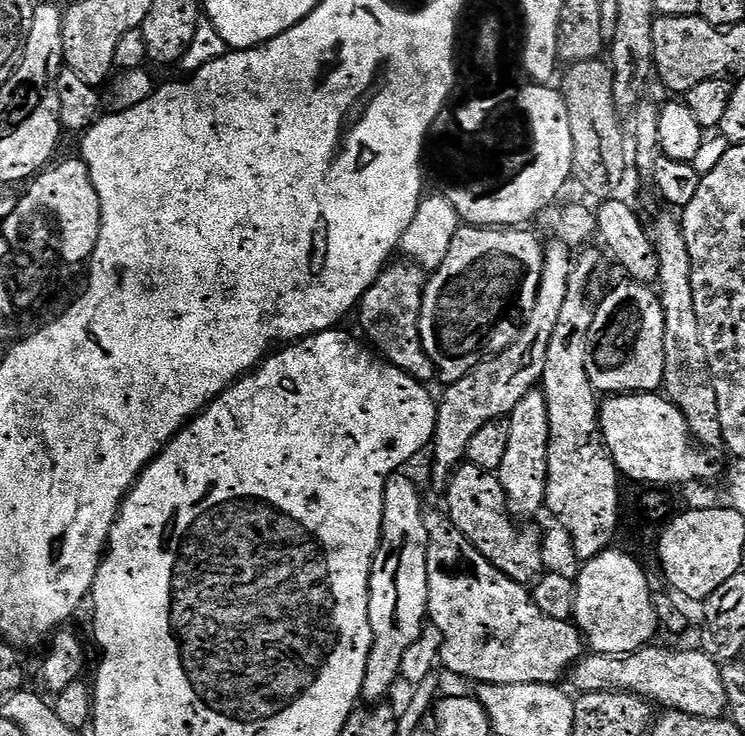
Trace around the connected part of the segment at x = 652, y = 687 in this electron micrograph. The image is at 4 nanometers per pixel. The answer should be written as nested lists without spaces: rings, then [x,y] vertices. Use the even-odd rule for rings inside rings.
[[[645,646],[625,656],[585,655],[568,669],[567,687],[576,694],[631,692],[634,696],[647,698],[653,705],[661,704],[661,709],[685,712],[707,720],[721,719],[729,711],[721,665],[717,661],[699,650],[675,652],[672,648],[656,647]]]

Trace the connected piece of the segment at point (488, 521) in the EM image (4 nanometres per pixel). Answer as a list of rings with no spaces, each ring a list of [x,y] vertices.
[[[464,462],[448,477],[446,487],[448,519],[498,571],[525,586],[540,579],[546,568],[540,536],[532,528],[516,528],[517,521],[506,511],[508,499],[504,496],[499,475],[483,472],[478,466]]]

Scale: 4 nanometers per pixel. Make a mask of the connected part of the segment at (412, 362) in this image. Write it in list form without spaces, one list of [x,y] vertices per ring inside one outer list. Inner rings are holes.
[[[393,263],[385,267],[380,277],[368,287],[366,294],[360,299],[360,328],[368,335],[367,343],[388,363],[410,374],[415,380],[428,382],[428,379],[433,379],[434,369],[420,341],[420,311],[426,273],[419,264],[400,263],[404,264]]]

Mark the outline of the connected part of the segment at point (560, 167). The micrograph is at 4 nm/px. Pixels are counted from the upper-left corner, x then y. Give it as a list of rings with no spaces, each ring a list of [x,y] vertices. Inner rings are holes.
[[[535,82],[525,83],[528,92],[524,92],[524,108],[528,108],[528,116],[532,116],[532,132],[536,132],[536,164],[516,180],[516,184],[508,184],[500,196],[472,196],[472,192],[452,192],[450,206],[460,215],[465,225],[474,228],[515,228],[535,221],[536,216],[544,208],[557,203],[560,191],[573,179],[572,163],[574,162],[574,138],[570,138],[570,114],[566,114],[566,102],[555,87]]]

